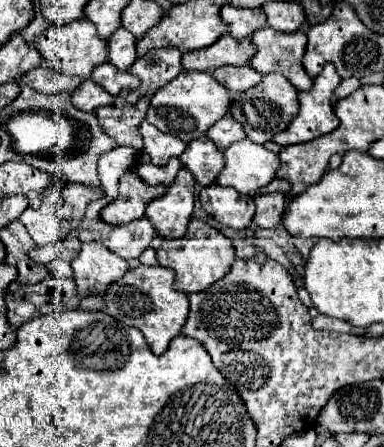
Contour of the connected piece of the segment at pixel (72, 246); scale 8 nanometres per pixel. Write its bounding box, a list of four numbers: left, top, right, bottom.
[29,230,81,264]

